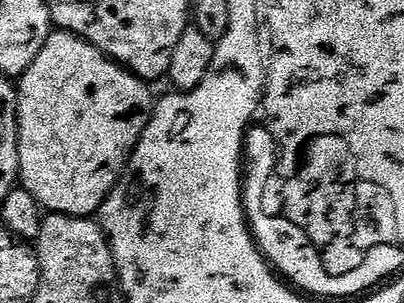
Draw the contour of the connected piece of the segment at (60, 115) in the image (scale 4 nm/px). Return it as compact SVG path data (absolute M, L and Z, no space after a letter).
M66 30L50 33L47 44L43 44L39 56L35 56L35 64L21 75L16 87L17 123L21 137L20 185L46 211L76 218L96 215L105 203L105 197L116 188L129 157L147 128L155 105L155 97L148 90L150 87L84 38Z

